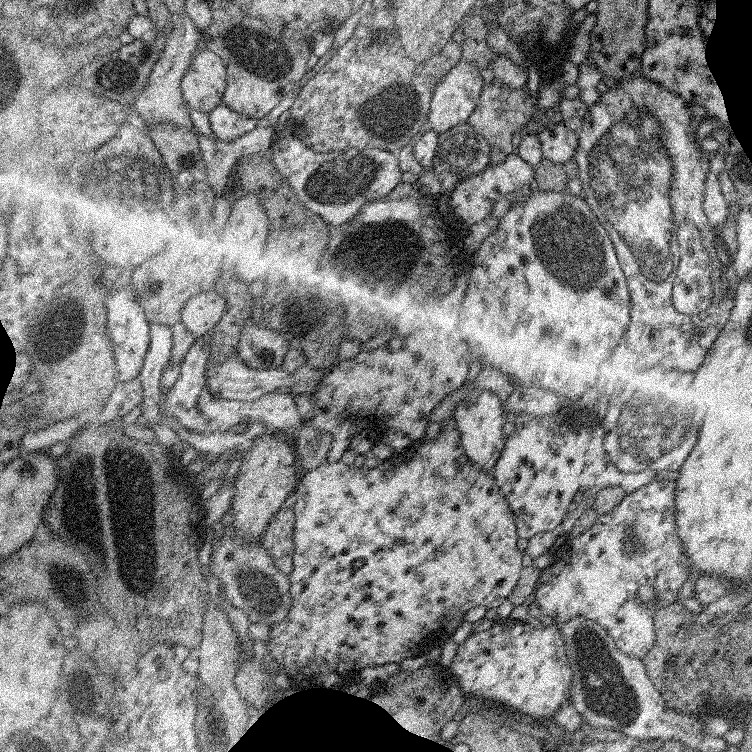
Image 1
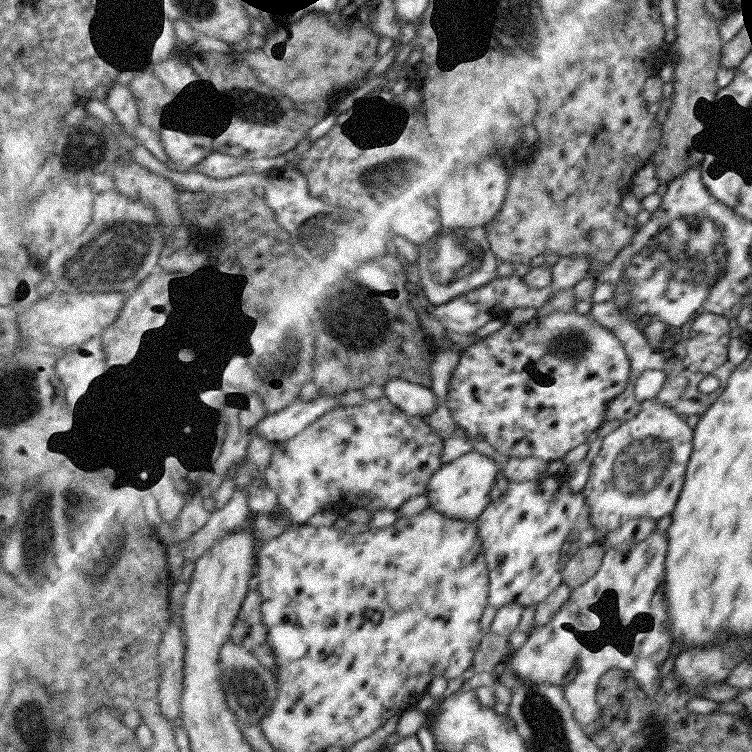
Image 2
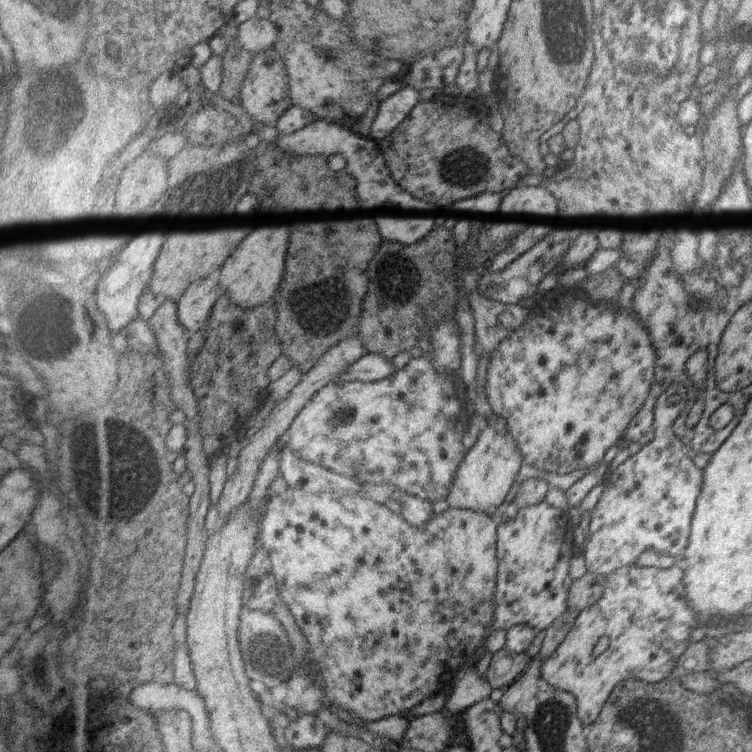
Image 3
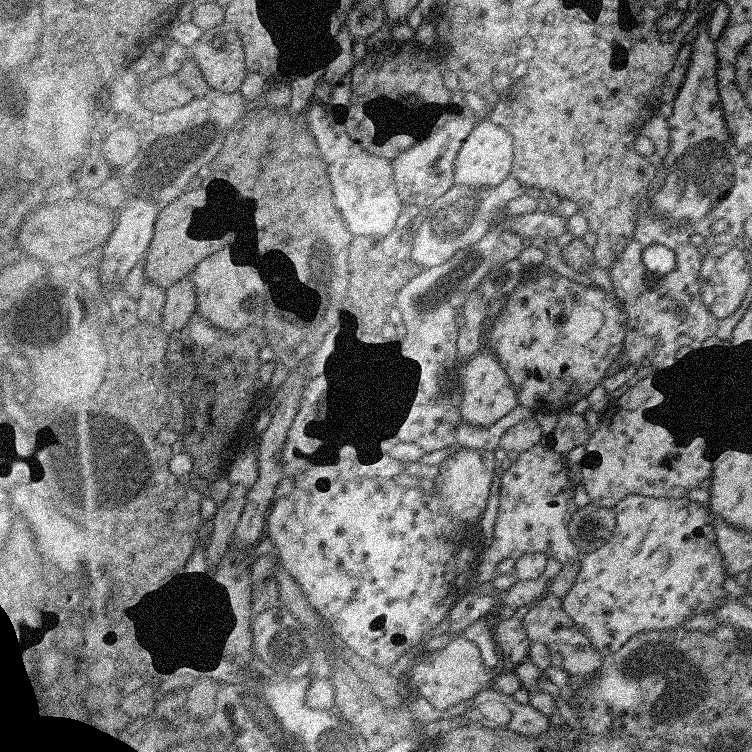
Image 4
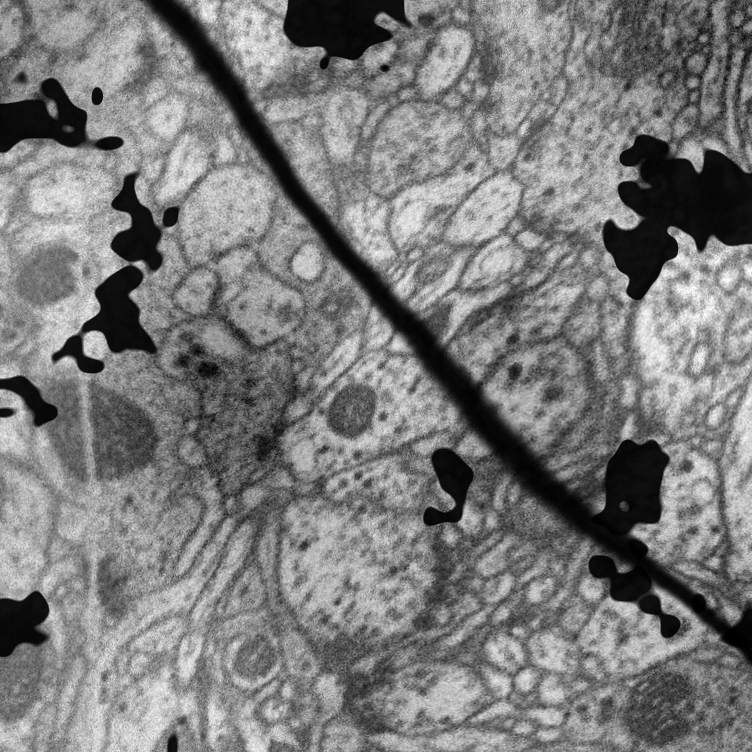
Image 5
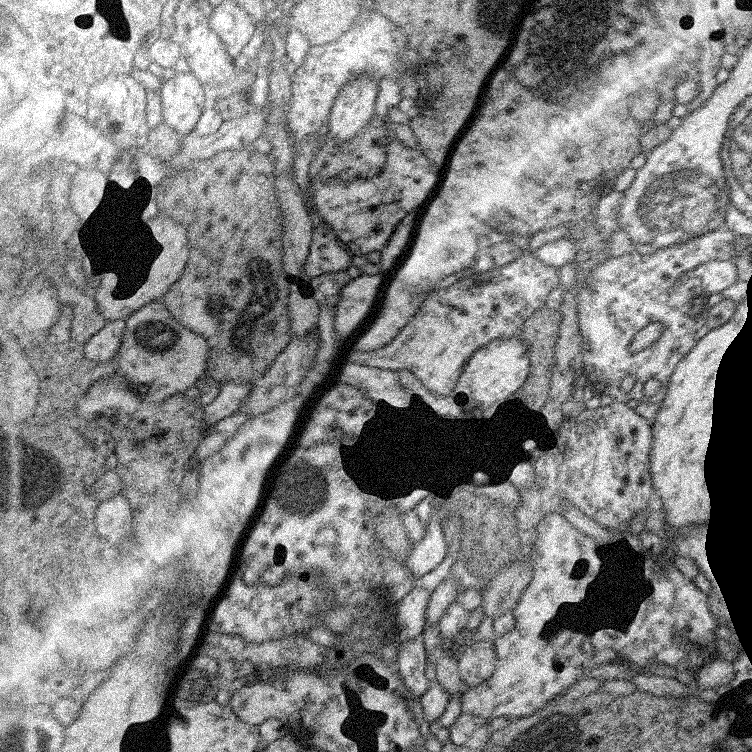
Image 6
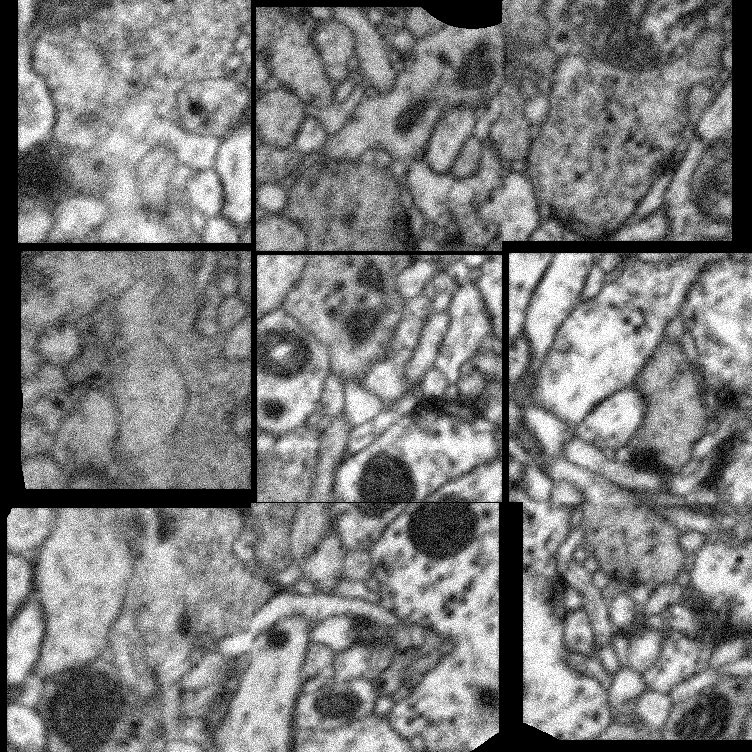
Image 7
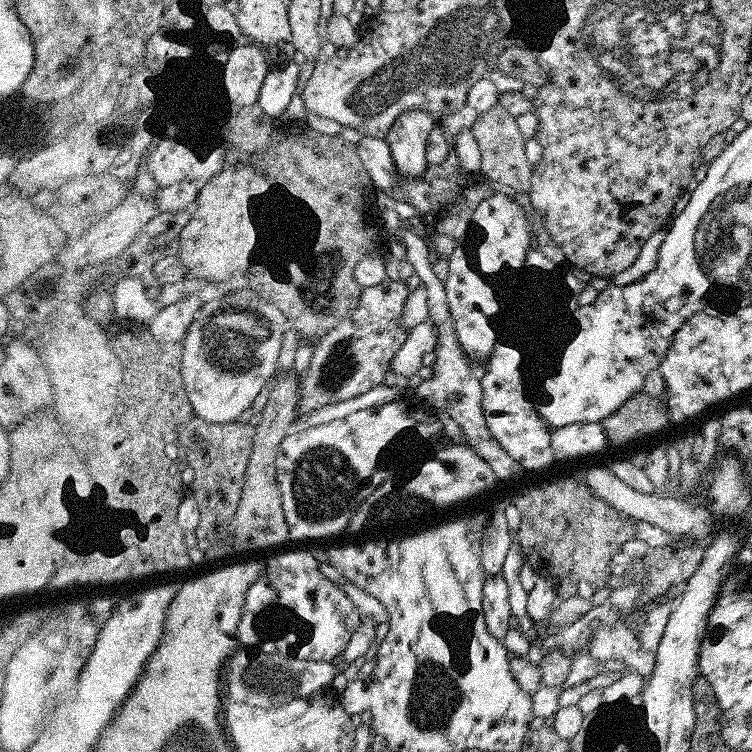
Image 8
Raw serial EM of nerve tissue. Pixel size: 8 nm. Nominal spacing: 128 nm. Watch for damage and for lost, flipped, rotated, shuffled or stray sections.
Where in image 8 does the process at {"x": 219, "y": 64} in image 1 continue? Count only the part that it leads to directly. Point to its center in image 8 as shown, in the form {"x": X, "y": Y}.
{"x": 247, "y": 70}

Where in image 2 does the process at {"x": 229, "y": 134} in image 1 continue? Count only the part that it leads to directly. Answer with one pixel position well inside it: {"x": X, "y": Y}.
{"x": 222, "y": 167}

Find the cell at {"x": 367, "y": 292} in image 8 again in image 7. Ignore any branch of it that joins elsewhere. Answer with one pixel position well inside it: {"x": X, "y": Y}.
{"x": 387, "y": 379}

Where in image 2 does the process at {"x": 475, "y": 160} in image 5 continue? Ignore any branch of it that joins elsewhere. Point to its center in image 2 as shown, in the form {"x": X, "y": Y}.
{"x": 417, "y": 223}

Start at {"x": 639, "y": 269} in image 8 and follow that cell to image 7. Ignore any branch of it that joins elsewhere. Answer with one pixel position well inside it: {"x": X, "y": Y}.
{"x": 638, "y": 236}

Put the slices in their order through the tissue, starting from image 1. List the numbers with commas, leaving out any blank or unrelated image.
1, 2, 3, 4, 5, 6, 7, 8

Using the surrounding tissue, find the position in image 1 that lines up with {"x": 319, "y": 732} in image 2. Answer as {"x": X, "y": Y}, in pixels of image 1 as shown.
{"x": 346, "y": 641}

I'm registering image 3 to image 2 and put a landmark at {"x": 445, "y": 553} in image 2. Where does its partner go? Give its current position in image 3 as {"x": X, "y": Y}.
{"x": 458, "y": 559}

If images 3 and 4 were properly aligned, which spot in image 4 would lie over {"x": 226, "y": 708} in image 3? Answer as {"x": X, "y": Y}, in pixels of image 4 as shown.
{"x": 242, "y": 700}

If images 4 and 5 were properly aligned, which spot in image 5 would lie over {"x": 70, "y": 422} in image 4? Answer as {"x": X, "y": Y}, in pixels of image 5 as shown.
{"x": 70, "y": 390}

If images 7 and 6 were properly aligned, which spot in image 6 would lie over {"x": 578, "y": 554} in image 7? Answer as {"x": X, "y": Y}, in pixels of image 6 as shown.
{"x": 419, "y": 542}

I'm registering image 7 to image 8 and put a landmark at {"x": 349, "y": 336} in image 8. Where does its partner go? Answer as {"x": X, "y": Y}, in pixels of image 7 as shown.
{"x": 383, "y": 348}

